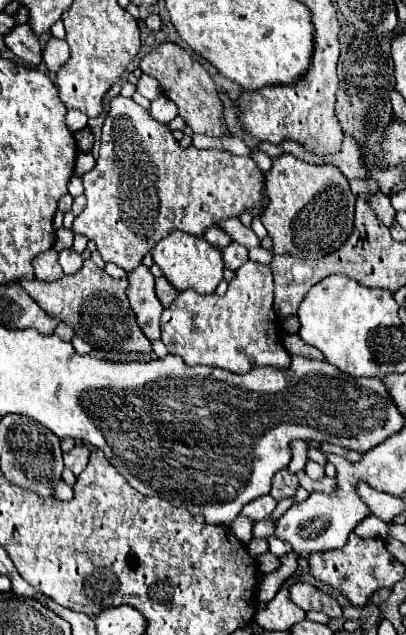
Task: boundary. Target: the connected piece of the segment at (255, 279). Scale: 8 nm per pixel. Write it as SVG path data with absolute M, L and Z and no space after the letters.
M247 261L241 265L229 283L229 289L223 297L199 295L197 291L181 291L177 299L161 315L161 341L167 345L169 353L183 357L187 365L213 365L233 373L249 373L255 367L277 367L289 369L291 355L281 345L279 325L275 329L277 313L273 309L273 273L269 265Z

